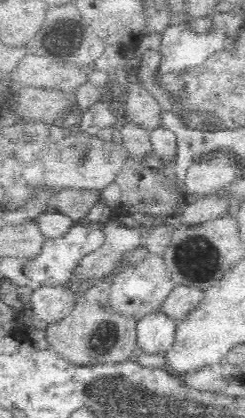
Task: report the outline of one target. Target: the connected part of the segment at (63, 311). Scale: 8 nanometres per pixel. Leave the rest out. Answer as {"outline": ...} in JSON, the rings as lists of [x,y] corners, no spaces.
{"outline":[[[44,286],[32,293],[30,307],[36,311],[36,319],[42,319],[50,325],[67,317],[73,311],[74,303],[76,297],[68,287]]]}

